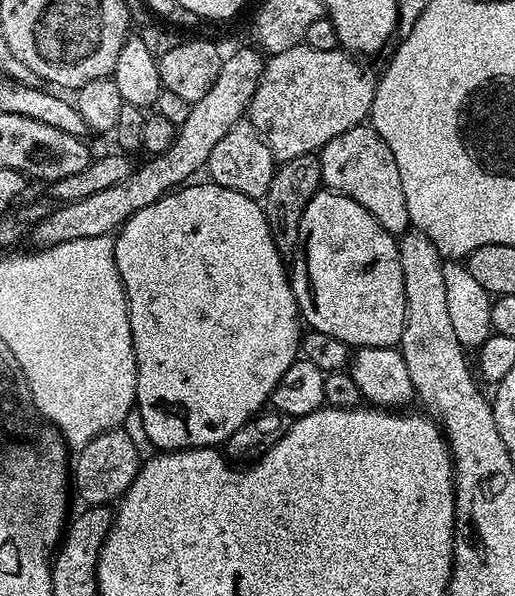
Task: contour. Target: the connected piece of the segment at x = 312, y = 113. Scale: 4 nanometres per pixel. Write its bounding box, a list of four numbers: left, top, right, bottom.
[246,45,378,164]

